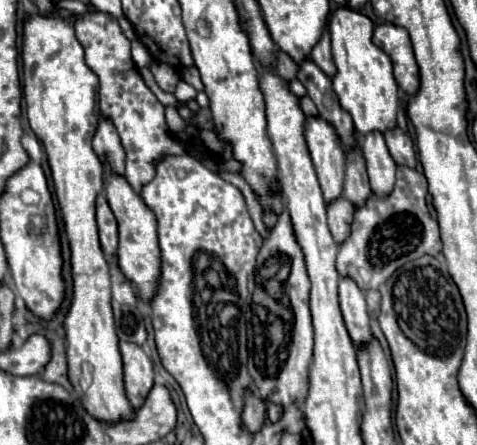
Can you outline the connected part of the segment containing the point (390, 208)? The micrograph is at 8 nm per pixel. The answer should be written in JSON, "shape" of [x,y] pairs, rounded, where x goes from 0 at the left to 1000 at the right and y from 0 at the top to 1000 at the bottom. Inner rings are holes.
{"shape":[[[832,373],[832,409],[811,440],[778,436],[769,454],[744,467],[736,521],[711,548],[706,607],[711,616],[736,616],[757,652],[795,647],[820,625],[820,616],[887,571],[916,575],[925,566],[920,503],[895,467],[895,400],[857,373]]]}

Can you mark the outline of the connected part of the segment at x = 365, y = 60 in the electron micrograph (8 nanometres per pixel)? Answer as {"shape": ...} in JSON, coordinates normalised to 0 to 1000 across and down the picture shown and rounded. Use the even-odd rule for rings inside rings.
{"shape":[[[706,18],[694,40],[690,40],[690,76],[694,76],[694,108],[698,108],[698,135],[702,135],[702,153],[706,153],[706,166],[698,171],[698,202],[702,211],[711,216],[715,225],[715,238],[740,261],[740,279],[744,279],[744,292],[765,306],[782,292],[795,292],[795,297],[807,297],[811,288],[828,283],[832,270],[828,270],[828,256],[832,256],[832,234],[836,234],[836,216],[832,216],[832,184],[824,175],[824,153],[820,153],[820,130],[799,112],[790,108],[778,85],[782,85],[782,67],[786,67],[786,54],[778,49],[774,36],[765,36],[761,27],[753,22],[740,22],[740,18]]]}

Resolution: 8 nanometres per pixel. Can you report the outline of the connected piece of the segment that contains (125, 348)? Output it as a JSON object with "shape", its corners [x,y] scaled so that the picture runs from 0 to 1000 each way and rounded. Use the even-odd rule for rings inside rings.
{"shape":[[[275,769],[249,773],[262,827],[262,881],[283,921],[291,921],[321,867],[321,818],[296,778],[275,778]]]}

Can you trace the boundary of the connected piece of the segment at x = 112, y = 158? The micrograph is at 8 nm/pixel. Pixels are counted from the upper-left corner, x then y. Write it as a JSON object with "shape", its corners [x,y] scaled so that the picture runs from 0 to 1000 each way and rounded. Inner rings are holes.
{"shape":[[[216,261],[203,279],[203,292],[195,306],[195,337],[203,342],[203,351],[212,360],[224,355],[245,391],[262,387],[262,342],[249,319],[245,292],[241,292],[233,265],[224,265],[224,261]]]}

